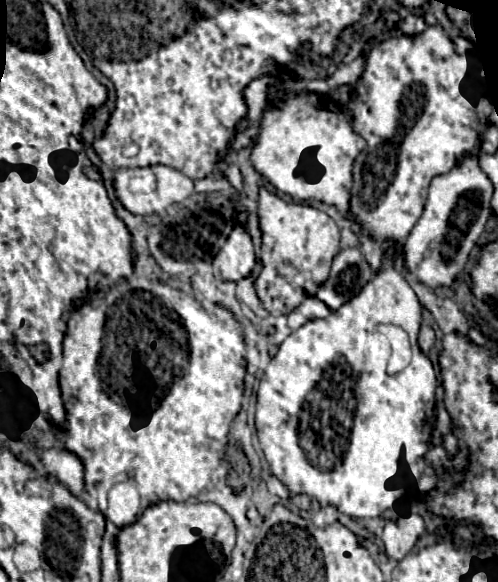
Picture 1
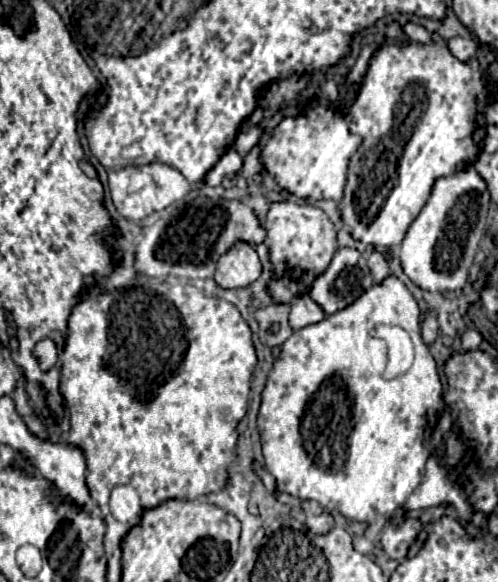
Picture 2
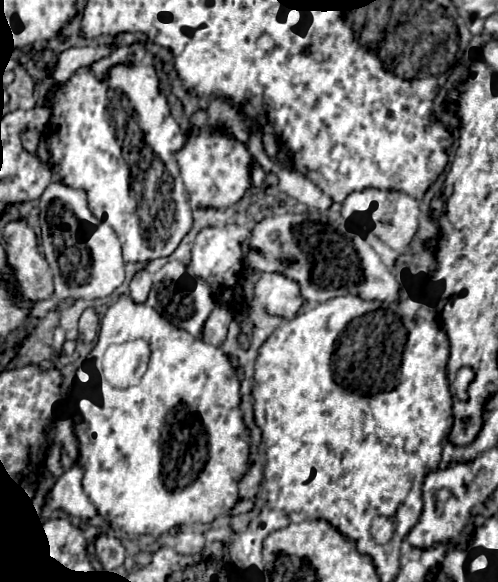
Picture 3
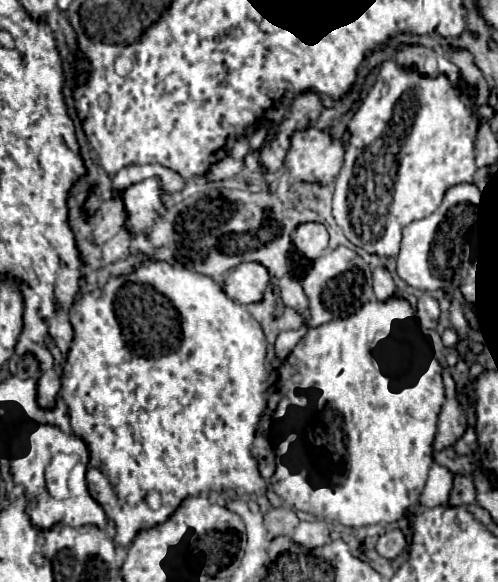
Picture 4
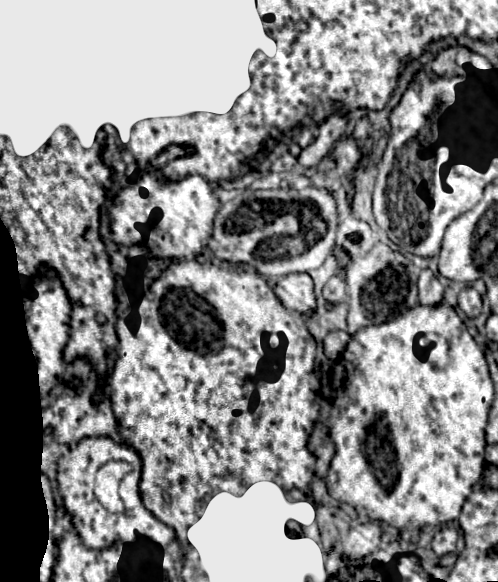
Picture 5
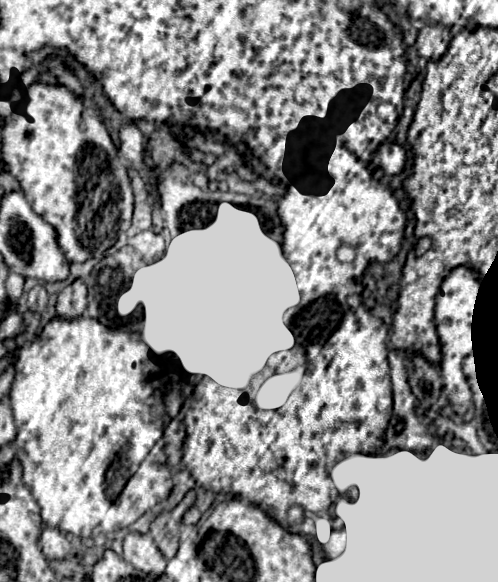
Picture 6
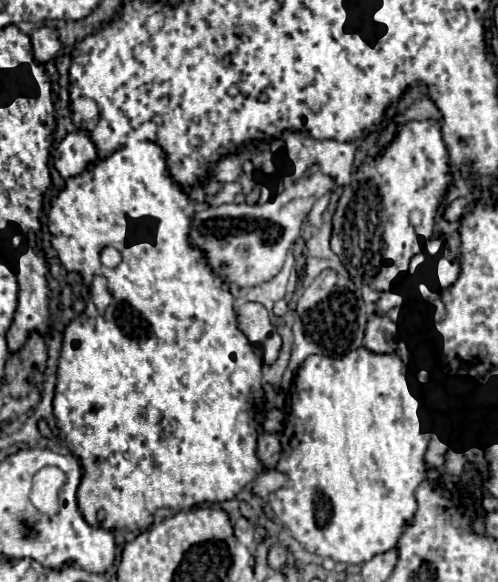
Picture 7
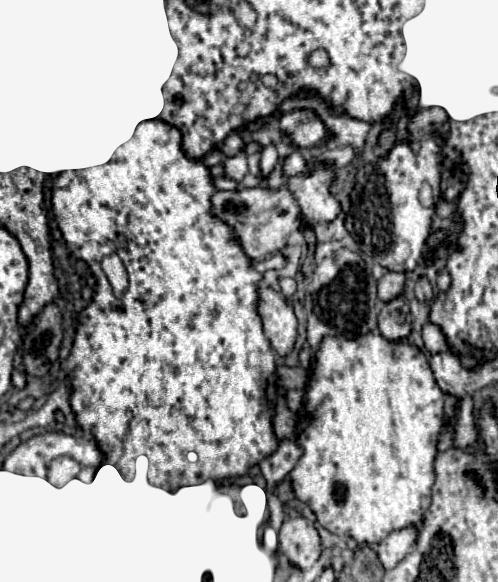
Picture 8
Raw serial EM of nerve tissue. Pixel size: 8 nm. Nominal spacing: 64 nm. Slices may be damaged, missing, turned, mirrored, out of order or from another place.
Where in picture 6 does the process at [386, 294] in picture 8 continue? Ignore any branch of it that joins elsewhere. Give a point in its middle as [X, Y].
[29, 250]

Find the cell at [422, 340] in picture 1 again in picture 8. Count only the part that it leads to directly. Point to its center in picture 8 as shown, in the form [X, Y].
[424, 291]

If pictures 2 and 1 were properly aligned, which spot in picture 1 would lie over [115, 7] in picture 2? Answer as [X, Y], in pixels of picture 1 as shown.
[115, 7]

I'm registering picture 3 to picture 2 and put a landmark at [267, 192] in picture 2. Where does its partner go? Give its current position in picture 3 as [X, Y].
[258, 210]

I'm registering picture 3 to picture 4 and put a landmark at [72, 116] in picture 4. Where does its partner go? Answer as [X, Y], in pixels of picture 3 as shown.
[457, 146]

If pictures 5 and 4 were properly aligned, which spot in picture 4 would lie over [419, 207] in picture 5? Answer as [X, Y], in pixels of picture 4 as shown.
[380, 211]

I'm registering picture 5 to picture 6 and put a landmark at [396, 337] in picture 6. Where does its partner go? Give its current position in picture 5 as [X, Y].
[109, 329]

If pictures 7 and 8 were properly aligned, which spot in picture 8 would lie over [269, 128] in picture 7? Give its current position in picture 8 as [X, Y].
[276, 107]

